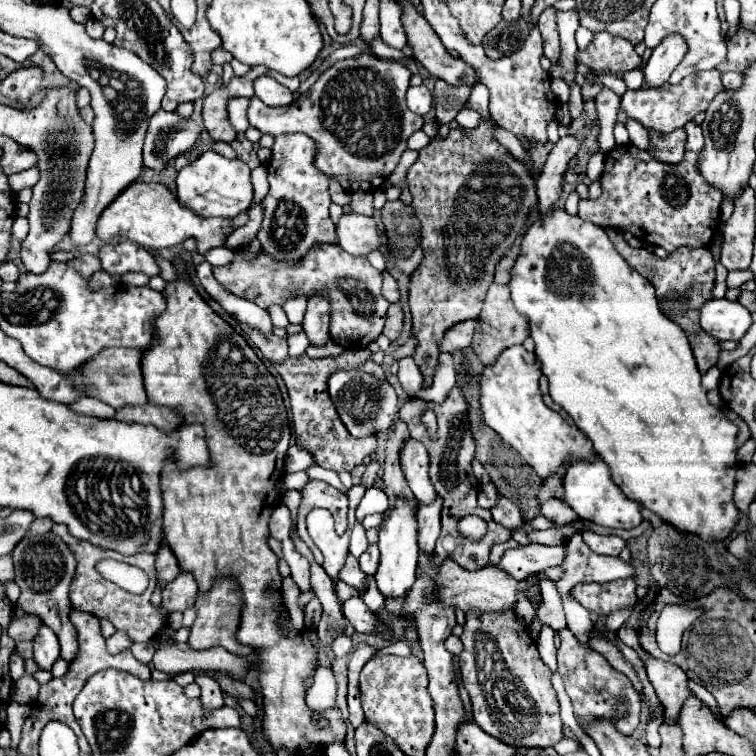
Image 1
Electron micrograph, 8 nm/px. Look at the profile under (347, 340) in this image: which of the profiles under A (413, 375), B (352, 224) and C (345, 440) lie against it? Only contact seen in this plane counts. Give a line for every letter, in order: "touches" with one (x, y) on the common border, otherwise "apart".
A: apart
B: touches (348, 252)
C: touches (356, 348)

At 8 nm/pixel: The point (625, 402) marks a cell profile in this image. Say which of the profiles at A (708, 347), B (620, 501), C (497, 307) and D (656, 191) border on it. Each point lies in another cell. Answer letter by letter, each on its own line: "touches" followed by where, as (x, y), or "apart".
A: touches (693, 355)
B: touches (614, 480)
C: touches (518, 311)
D: touches (591, 221)

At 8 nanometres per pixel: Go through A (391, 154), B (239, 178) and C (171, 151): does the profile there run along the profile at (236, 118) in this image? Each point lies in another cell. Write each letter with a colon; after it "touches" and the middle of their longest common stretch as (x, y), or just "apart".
A: touches (246, 112)
B: apart
C: apart

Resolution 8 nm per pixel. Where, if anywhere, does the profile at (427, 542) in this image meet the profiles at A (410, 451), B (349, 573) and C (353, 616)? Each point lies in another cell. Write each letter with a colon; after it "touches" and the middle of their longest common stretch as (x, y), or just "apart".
A: touches (428, 502)
B: apart
C: apart

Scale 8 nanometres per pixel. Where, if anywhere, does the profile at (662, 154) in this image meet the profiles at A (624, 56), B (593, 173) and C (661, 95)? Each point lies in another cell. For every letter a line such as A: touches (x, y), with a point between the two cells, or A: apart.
A: apart
B: apart
C: touches (664, 131)

